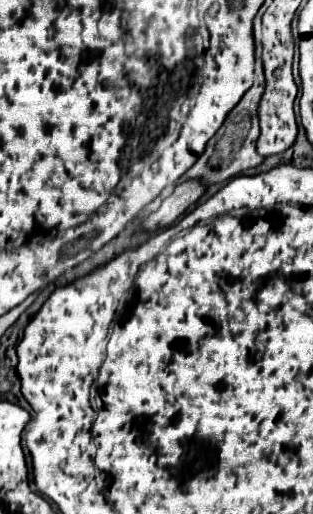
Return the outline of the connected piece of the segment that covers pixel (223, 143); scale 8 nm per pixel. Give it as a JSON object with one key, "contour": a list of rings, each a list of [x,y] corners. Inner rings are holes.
{"contour":[[[261,50],[257,52],[257,62],[255,62],[255,82],[253,86],[247,90],[247,94],[241,98],[241,102],[235,106],[235,110],[231,110],[231,114],[227,114],[227,120],[223,122],[221,130],[215,134],[215,138],[207,144],[207,150],[197,158],[195,166],[191,166],[191,170],[187,170],[187,174],[179,180],[189,180],[189,178],[203,178],[203,182],[215,184],[215,182],[225,182],[231,176],[247,170],[247,168],[255,168],[263,162],[263,156],[257,154],[257,138],[259,138],[259,102],[265,90],[265,74],[263,74],[263,62],[261,62]]]}

